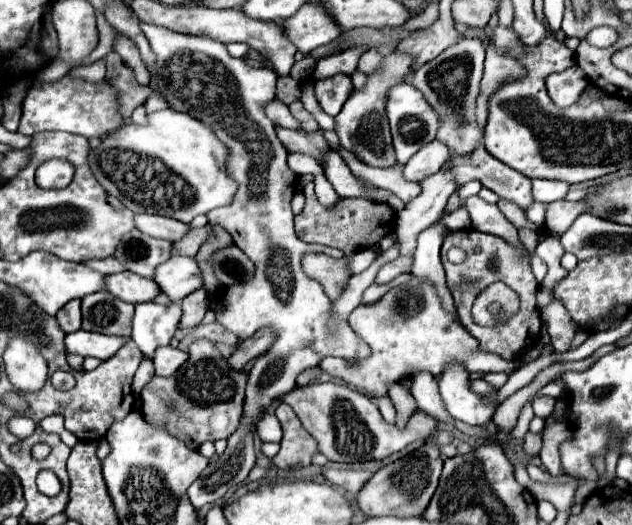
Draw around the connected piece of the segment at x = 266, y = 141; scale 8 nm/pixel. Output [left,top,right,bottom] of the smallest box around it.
[141,23,369,509]

